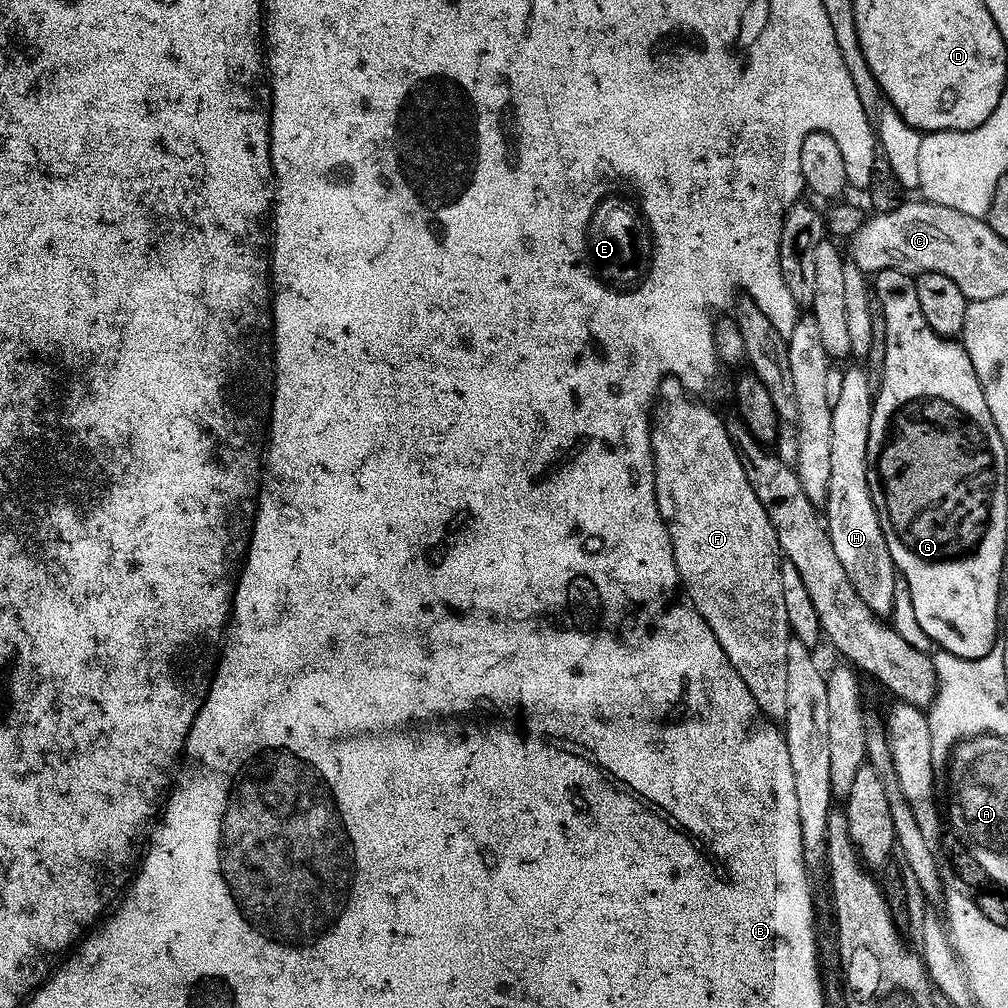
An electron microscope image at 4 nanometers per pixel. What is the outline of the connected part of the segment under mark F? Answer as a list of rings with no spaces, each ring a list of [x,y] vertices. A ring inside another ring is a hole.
[[[665,378],[660,381],[658,389],[658,399],[654,404],[654,411],[650,416],[652,426],[652,457],[654,458],[654,474],[656,475],[656,501],[658,510],[664,519],[664,525],[668,527],[670,542],[674,550],[674,562],[680,575],[680,582],[683,591],[688,591],[687,599],[691,601],[700,616],[710,626],[714,638],[718,638],[718,646],[726,654],[730,666],[746,682],[746,690],[754,698],[754,702],[760,711],[773,722],[783,721],[786,714],[786,650],[790,639],[786,605],[783,601],[782,578],[780,577],[780,561],[782,553],[780,543],[776,537],[776,528],[772,525],[772,518],[768,516],[767,510],[763,508],[758,497],[754,494],[754,489],[747,481],[746,472],[740,461],[736,444],[732,440],[732,433],[729,426],[720,421],[720,416],[716,412],[711,412],[704,404],[699,404],[697,397],[689,393],[687,388],[680,385],[680,381],[675,378]]]

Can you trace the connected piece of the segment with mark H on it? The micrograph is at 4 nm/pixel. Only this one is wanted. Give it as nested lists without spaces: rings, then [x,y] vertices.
[[[860,366],[846,369],[840,380],[840,389],[837,392],[835,389],[832,400],[830,426],[834,430],[834,438],[830,438],[826,531],[832,539],[832,549],[838,562],[842,562],[842,570],[846,570],[862,602],[870,606],[875,616],[888,618],[896,604],[898,573],[890,558],[890,550],[886,546],[868,485],[868,439],[873,399],[865,369]]]

